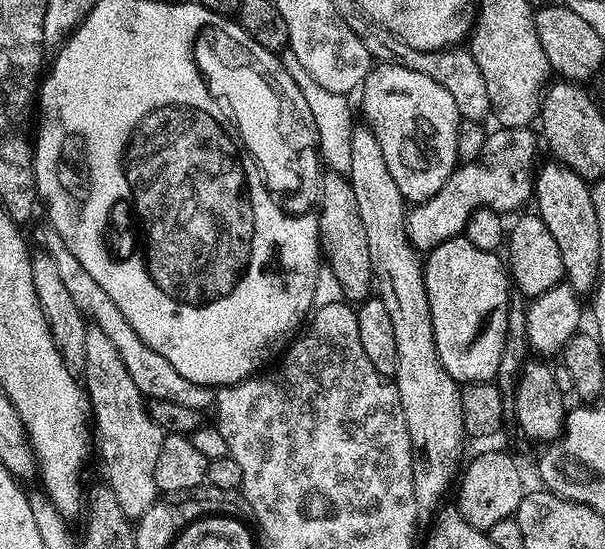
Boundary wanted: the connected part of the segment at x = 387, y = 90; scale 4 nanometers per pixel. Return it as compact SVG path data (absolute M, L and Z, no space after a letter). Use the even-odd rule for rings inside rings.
M376 64L364 78L362 93L359 95L360 106L364 109L363 121L382 148L382 160L386 160L386 168L390 168L390 176L394 176L394 184L398 184L398 192L402 192L405 203L424 202L451 176L457 169L456 137L460 134L462 119L454 104L454 96L442 88L430 76L422 72L414 72L405 66L395 64Z

